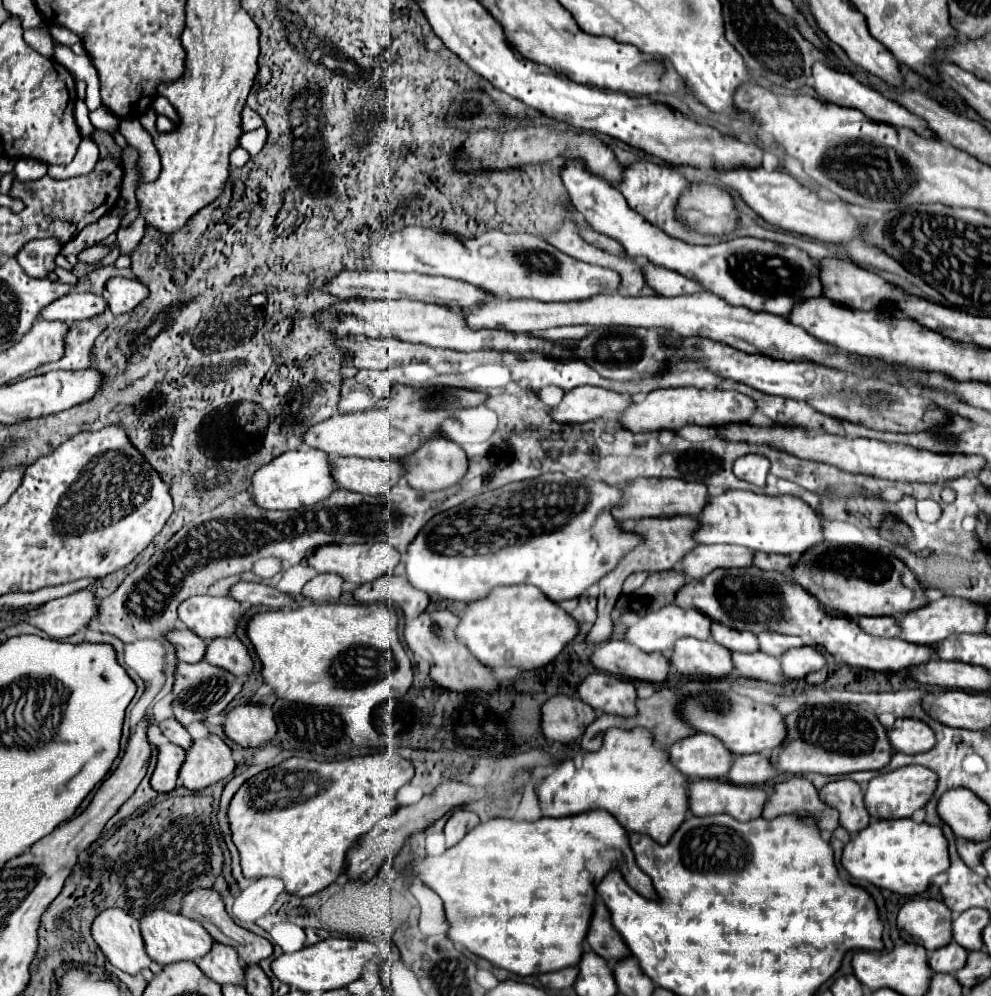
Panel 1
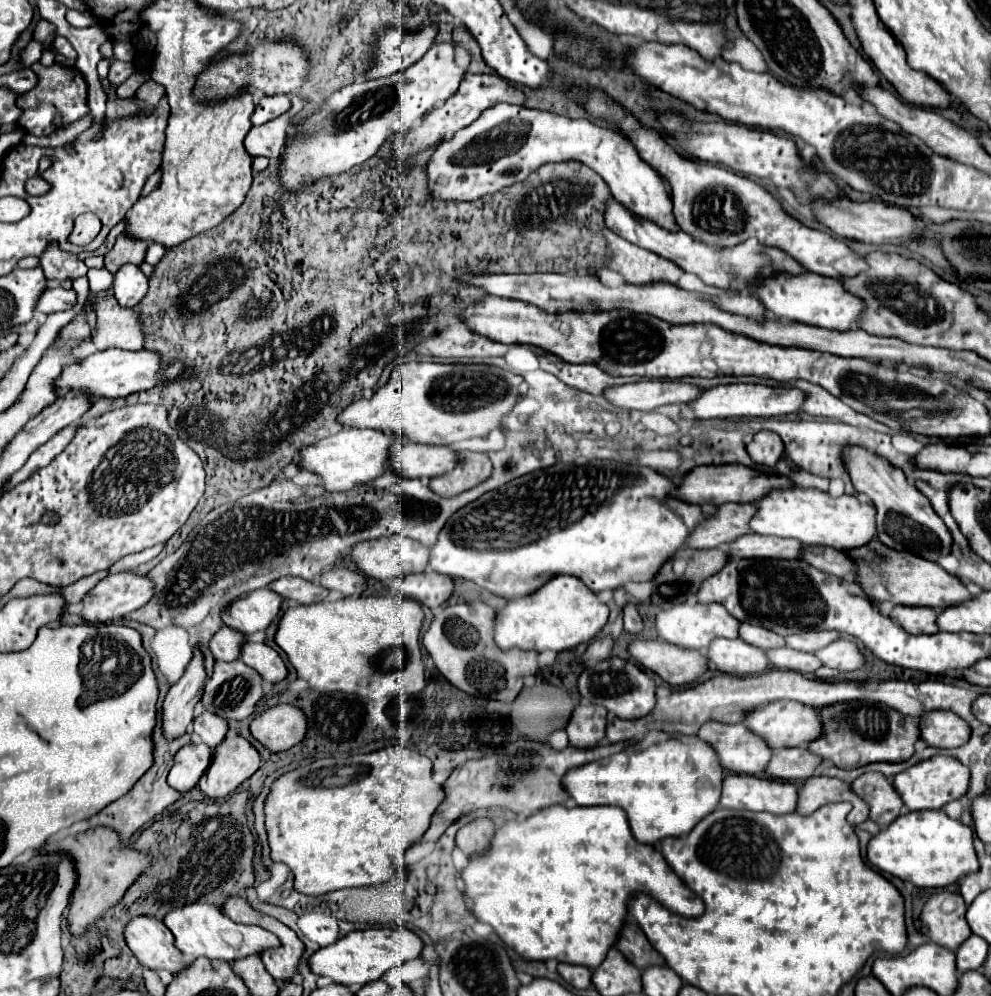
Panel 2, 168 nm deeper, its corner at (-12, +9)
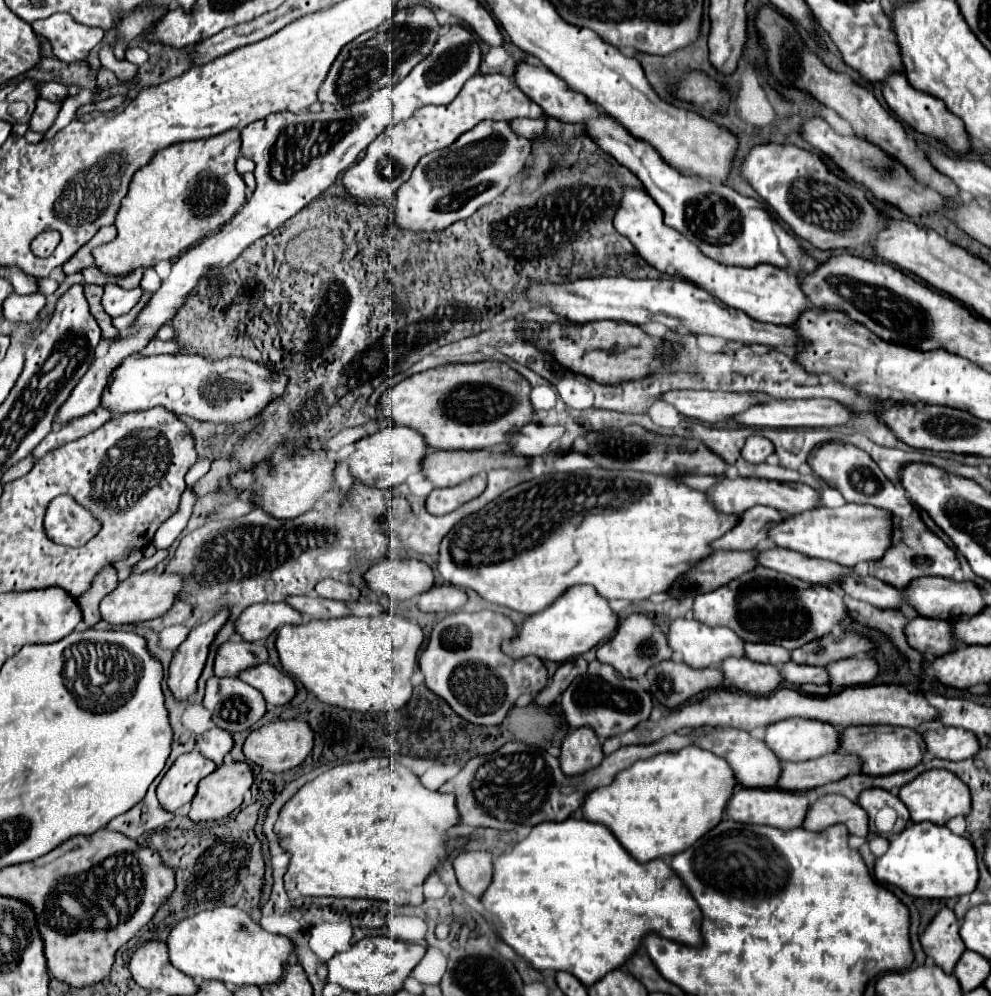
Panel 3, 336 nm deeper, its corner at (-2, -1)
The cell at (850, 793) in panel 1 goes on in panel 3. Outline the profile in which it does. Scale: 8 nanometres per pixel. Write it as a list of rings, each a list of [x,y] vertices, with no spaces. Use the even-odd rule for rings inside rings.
[[[866,789],[866,791],[862,791],[860,797],[858,797],[858,805],[862,805],[862,809],[868,813],[868,817],[870,817],[870,829],[872,831],[876,831],[874,829],[874,817],[876,817],[878,809],[882,809],[886,805],[894,807],[896,813],[898,813],[898,821],[894,825],[894,833],[900,833],[906,827],[906,823],[910,821],[908,807],[894,793],[890,793],[886,789]]]

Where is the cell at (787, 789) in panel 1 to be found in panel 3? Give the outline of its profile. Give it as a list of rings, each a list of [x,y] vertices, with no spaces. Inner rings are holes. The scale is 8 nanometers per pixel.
[[[822,795],[808,807],[802,827],[806,831],[822,831],[834,823],[844,823],[852,835],[868,835],[868,815],[862,807],[842,795]]]

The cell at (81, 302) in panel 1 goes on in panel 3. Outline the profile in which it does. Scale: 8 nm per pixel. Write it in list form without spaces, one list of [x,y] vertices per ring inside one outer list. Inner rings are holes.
[[[12,293],[4,301],[4,317],[14,323],[32,323],[38,319],[40,311],[46,305],[46,297],[42,293],[32,293],[32,295],[18,295]]]

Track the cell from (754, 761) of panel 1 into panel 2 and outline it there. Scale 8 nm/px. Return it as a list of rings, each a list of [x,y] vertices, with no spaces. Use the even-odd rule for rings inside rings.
[[[806,747],[774,749],[774,755],[766,767],[766,775],[774,779],[784,779],[784,781],[808,779],[822,763],[824,759],[820,755],[810,753]]]

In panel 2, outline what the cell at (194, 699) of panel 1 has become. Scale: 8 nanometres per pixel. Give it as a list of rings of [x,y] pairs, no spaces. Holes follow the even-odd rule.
[[[216,661],[214,665],[214,675],[208,679],[206,683],[206,689],[204,689],[204,697],[202,697],[202,705],[216,713],[218,717],[224,717],[224,719],[246,719],[254,713],[256,705],[260,703],[260,699],[264,697],[264,691],[262,691],[262,677],[252,669],[248,667],[246,663],[242,661],[232,661],[232,663],[220,663]]]

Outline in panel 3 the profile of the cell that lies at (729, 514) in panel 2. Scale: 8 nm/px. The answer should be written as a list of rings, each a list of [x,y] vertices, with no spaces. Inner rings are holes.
[[[750,507],[740,515],[740,521],[734,529],[730,529],[724,537],[710,543],[714,551],[726,549],[726,551],[752,551],[756,549],[764,539],[766,531],[782,521],[782,513],[770,509],[770,507]]]

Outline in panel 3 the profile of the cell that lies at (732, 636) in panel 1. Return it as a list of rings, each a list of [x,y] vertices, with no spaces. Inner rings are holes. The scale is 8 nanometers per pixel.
[[[746,643],[744,651],[746,651],[748,659],[760,661],[760,663],[782,665],[782,663],[790,661],[790,651],[786,651],[784,647],[778,647],[778,645],[770,645],[770,643]]]

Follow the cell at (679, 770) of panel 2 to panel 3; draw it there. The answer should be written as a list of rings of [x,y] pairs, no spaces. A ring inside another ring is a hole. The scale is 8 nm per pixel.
[[[688,745],[674,753],[658,753],[650,759],[636,761],[632,767],[620,771],[614,781],[606,787],[596,787],[582,801],[582,815],[586,821],[606,825],[622,847],[638,861],[646,863],[658,857],[676,855],[688,849],[694,841],[698,841],[706,831],[718,825],[724,817],[724,807],[736,789],[736,779],[732,769],[722,757],[716,757],[710,751],[704,751],[696,745]]]

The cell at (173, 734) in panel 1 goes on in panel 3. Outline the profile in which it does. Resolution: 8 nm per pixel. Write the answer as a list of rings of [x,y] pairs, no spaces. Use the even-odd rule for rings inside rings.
[[[212,727],[210,731],[198,735],[198,739],[196,739],[198,753],[202,753],[206,759],[212,759],[216,765],[222,763],[224,755],[232,749],[232,745],[234,745],[232,735],[218,727]]]

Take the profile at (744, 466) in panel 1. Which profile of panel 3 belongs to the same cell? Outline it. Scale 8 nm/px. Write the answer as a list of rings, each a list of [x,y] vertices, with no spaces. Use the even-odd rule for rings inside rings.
[[[752,435],[746,439],[746,445],[742,449],[742,457],[752,463],[752,465],[758,465],[758,463],[764,463],[768,455],[774,453],[774,445],[766,439],[766,437],[760,437],[760,435]]]

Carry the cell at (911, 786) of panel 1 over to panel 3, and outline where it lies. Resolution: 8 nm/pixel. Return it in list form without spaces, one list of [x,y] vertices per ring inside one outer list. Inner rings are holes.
[[[928,769],[920,773],[914,781],[906,783],[900,787],[898,797],[910,811],[910,819],[914,823],[920,821],[930,821],[936,825],[944,825],[948,819],[956,815],[968,815],[970,813],[970,791],[968,787],[954,775],[952,771],[946,769]]]

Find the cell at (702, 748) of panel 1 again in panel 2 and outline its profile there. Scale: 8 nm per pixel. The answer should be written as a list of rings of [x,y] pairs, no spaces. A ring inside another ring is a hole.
[[[708,721],[700,727],[698,737],[716,749],[722,767],[732,773],[760,775],[772,757],[772,749],[766,745],[766,741],[746,729],[744,723],[728,725]]]

